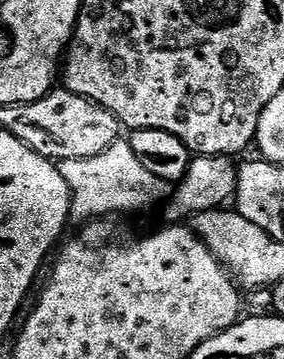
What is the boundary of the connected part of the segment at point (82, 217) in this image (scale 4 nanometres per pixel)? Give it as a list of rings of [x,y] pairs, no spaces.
[[[119,141],[112,144],[104,153],[96,153],[96,157],[84,157],[83,159],[64,159],[57,164],[60,177],[68,181],[70,190],[70,218],[79,224],[86,225],[91,221],[105,220],[105,215],[118,215],[121,211],[138,211],[141,207],[150,207],[162,194],[167,194],[167,184],[157,179],[144,165],[140,165],[140,157],[132,153],[129,142]]]

